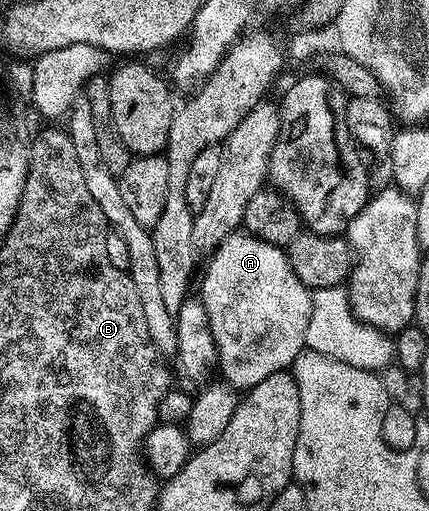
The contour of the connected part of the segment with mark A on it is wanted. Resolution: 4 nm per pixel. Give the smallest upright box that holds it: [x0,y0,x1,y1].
[199,235,311,393]

